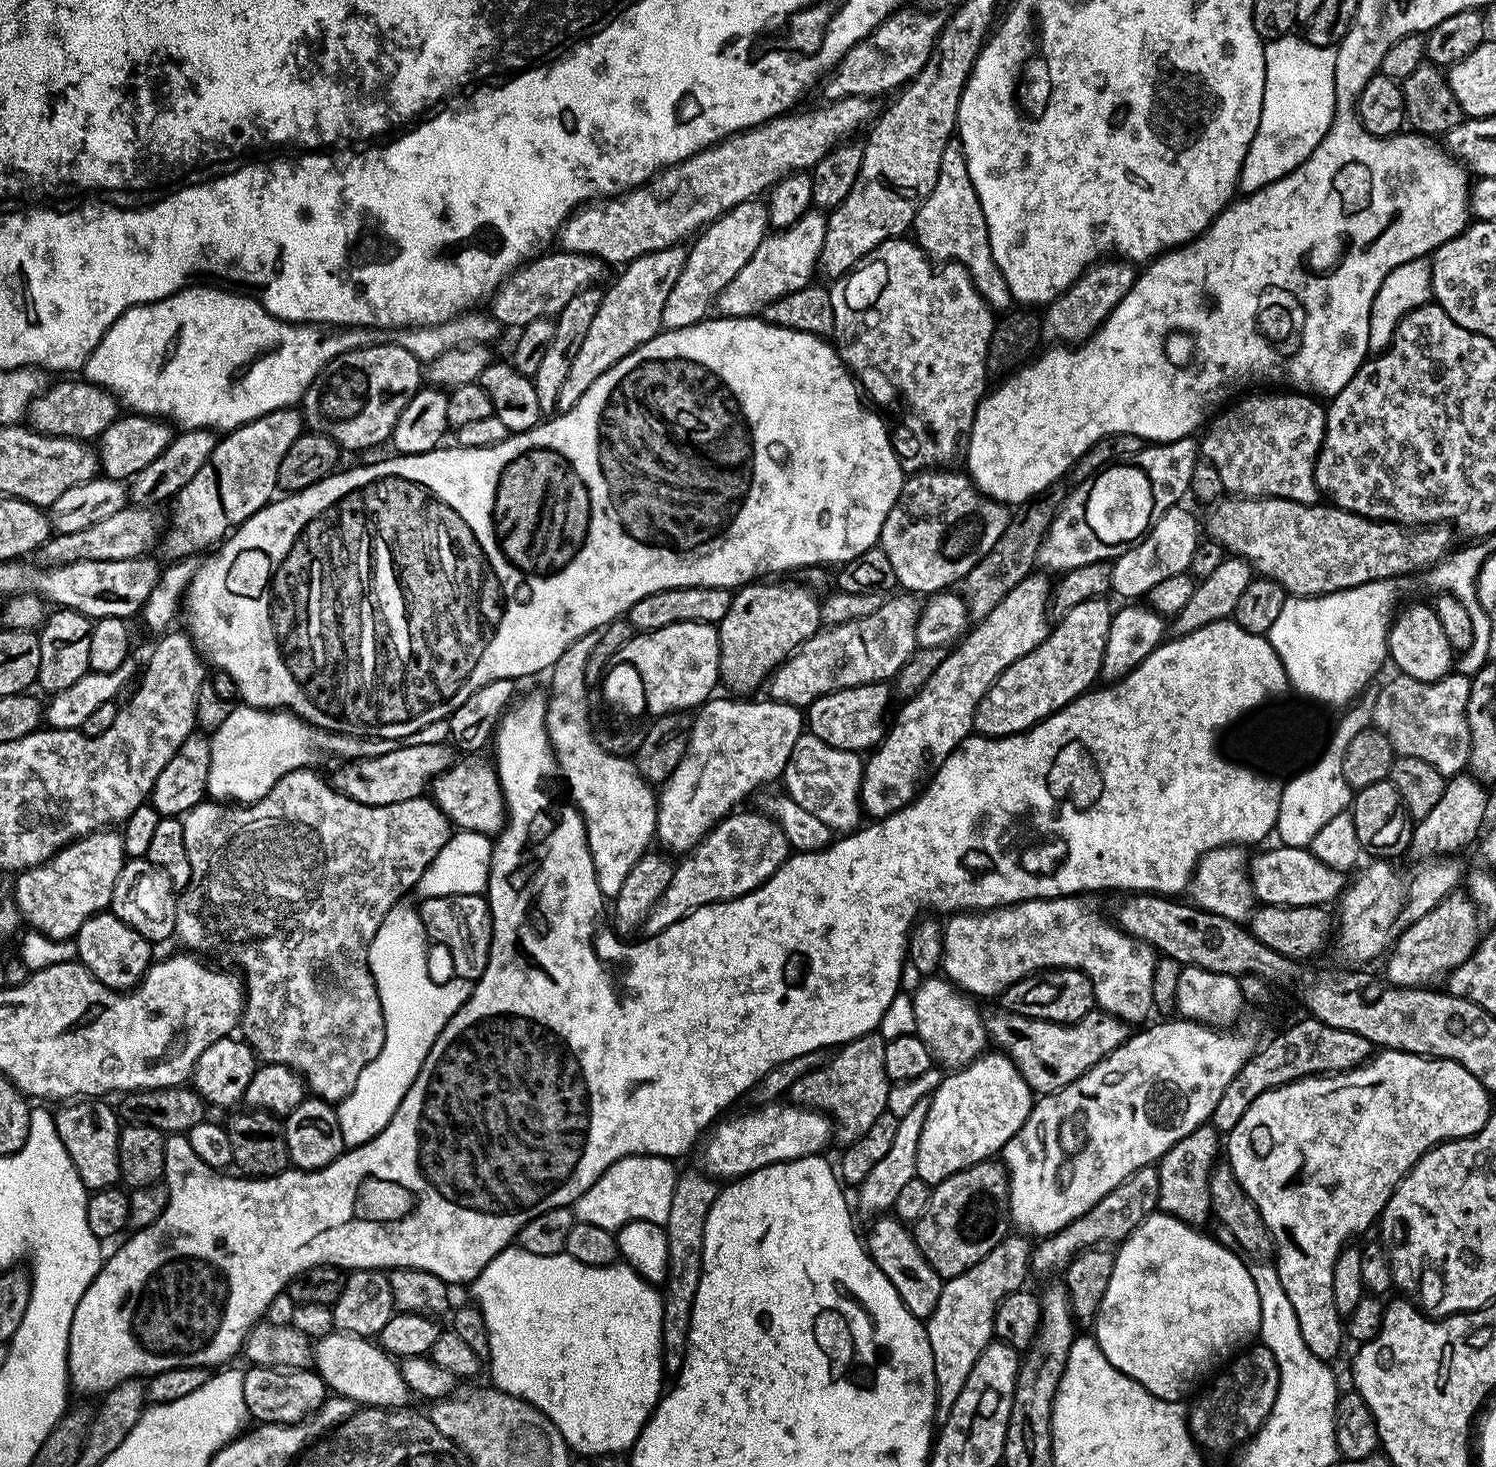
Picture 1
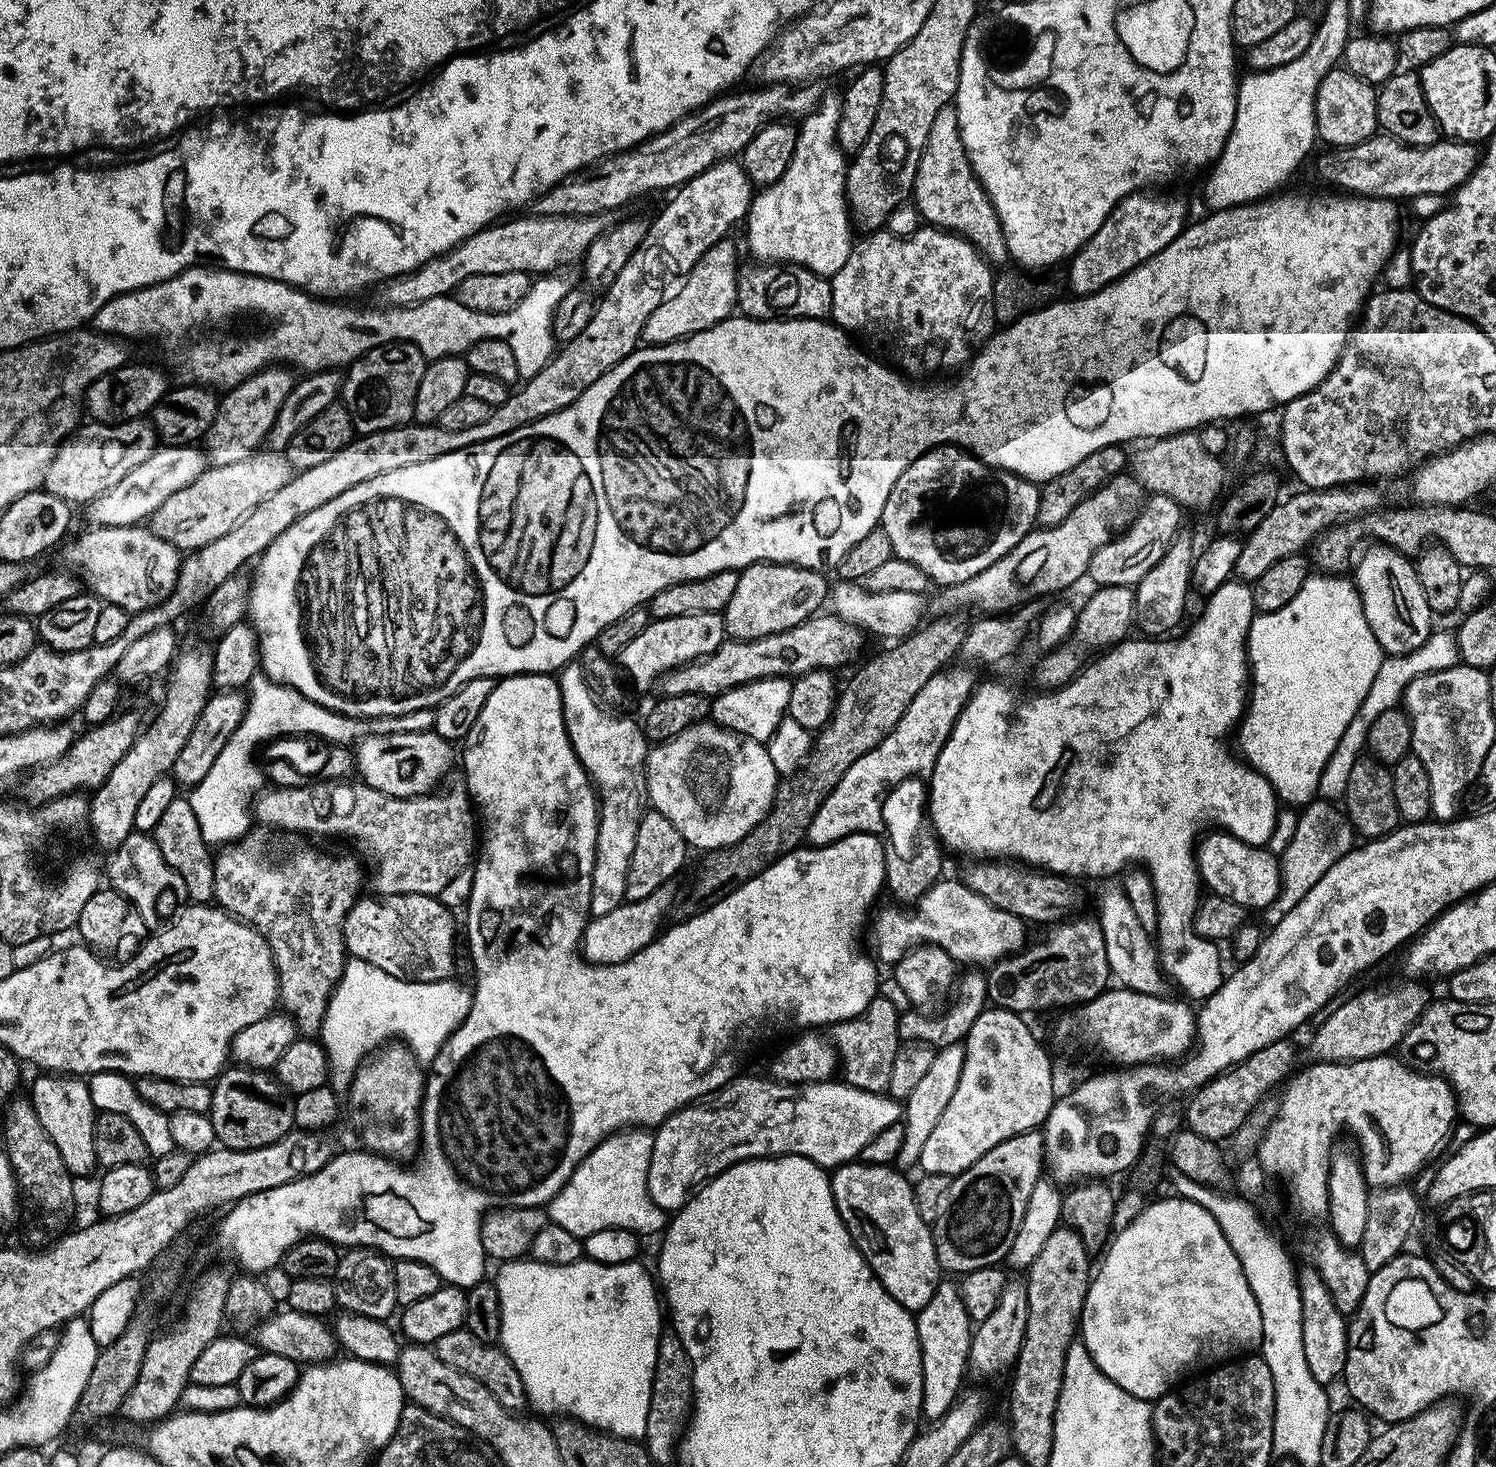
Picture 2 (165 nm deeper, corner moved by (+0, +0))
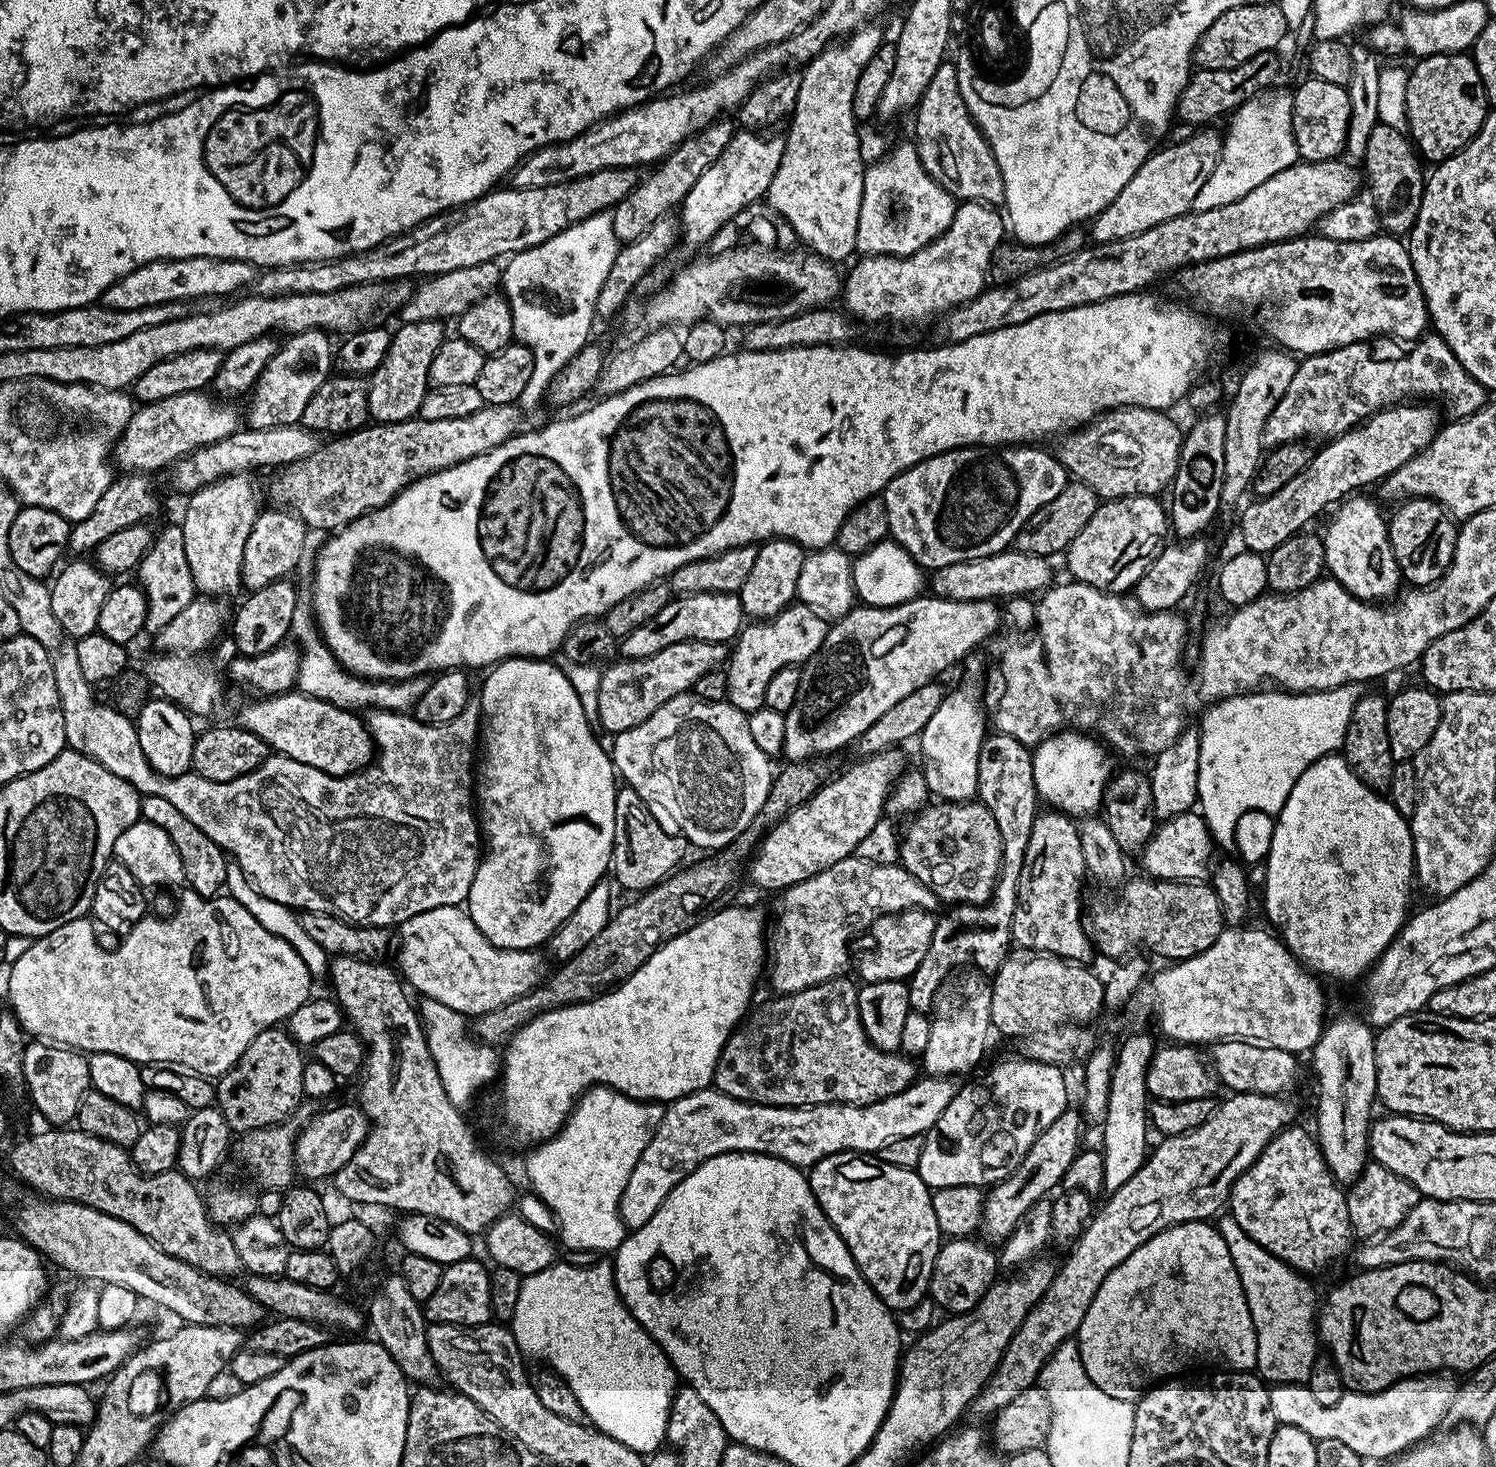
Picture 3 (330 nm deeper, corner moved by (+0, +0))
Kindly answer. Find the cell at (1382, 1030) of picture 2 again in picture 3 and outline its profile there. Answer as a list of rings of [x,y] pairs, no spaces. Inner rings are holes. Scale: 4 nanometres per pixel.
[[[1238,1092],[1227,1098],[1229,1100],[1218,1104],[1212,1117],[1206,1122],[1202,1122],[1202,1126],[1191,1128],[1186,1134],[1161,1139],[1159,1141],[1161,1144],[1157,1148],[1155,1145],[1151,1149],[1150,1155],[1138,1170],[1138,1174],[1134,1174],[1134,1178],[1130,1178],[1130,1182],[1126,1182],[1126,1186],[1111,1193],[1107,1197],[1108,1201],[1101,1208],[1099,1205],[1098,1211],[1092,1219],[1085,1223],[1084,1231],[1080,1233],[1080,1239],[1065,1255],[1069,1256],[1065,1258],[1064,1265],[1055,1269],[1046,1294],[1042,1294],[1042,1298],[1030,1310],[1030,1314],[1026,1314],[1026,1318],[1022,1322],[1022,1326],[1018,1326],[1014,1338],[1010,1338],[998,1366],[990,1374],[990,1378],[985,1384],[980,1387],[979,1394],[968,1405],[966,1412],[969,1417],[972,1415],[976,1419],[973,1421],[987,1421],[995,1416],[998,1410],[1002,1410],[1002,1406],[1014,1402],[1014,1398],[1018,1398],[1018,1394],[1022,1394],[1022,1390],[1033,1387],[1040,1379],[1044,1363],[1052,1357],[1054,1350],[1058,1350],[1058,1346],[1062,1346],[1062,1342],[1073,1339],[1079,1333],[1082,1318],[1086,1318],[1086,1310],[1090,1310],[1090,1302],[1094,1302],[1094,1294],[1098,1294],[1098,1286],[1102,1286],[1105,1278],[1118,1265],[1126,1262],[1126,1258],[1130,1258],[1130,1254],[1134,1254],[1134,1250],[1138,1250],[1138,1246],[1142,1246],[1150,1238],[1154,1238],[1154,1234],[1167,1228],[1173,1228],[1175,1224],[1185,1224],[1195,1220],[1211,1221],[1213,1219],[1211,1216],[1215,1217],[1221,1211],[1219,1208],[1223,1209],[1227,1205],[1228,1196],[1232,1193],[1236,1179],[1258,1159],[1262,1150],[1266,1150],[1268,1143],[1283,1128],[1287,1128],[1293,1123],[1292,1104],[1283,1095],[1259,1096],[1253,1092]]]

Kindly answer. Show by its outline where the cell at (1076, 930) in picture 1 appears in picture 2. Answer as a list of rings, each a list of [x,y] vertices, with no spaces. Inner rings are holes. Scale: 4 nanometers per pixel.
[[[960,878],[937,880],[911,911],[900,906],[891,907],[875,913],[876,948],[880,951],[879,959],[884,959],[888,966],[894,966],[905,952],[911,952],[914,946],[921,944],[933,944],[946,950],[960,966],[991,966],[1021,951],[1030,931],[1025,921],[1006,910],[998,910],[998,906],[986,902],[986,898],[974,894]]]

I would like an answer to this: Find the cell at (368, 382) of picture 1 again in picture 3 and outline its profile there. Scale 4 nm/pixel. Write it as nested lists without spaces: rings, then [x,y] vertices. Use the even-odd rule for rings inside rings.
[[[423,320],[413,324],[400,324],[392,332],[390,350],[382,358],[382,366],[374,370],[368,380],[368,414],[373,421],[393,424],[411,420],[422,406],[422,398],[428,392],[430,362],[438,354],[438,346],[446,338],[445,325],[439,320]]]

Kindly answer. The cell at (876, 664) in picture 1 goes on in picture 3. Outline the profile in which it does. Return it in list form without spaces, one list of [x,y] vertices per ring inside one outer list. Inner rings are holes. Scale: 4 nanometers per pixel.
[[[687,640],[674,642],[658,654],[650,654],[637,660],[617,659],[617,664],[609,663],[601,674],[598,686],[598,718],[605,733],[625,732],[650,718],[658,706],[670,702],[670,698],[691,693],[694,682],[702,674],[717,671],[727,661],[730,648],[727,643]]]

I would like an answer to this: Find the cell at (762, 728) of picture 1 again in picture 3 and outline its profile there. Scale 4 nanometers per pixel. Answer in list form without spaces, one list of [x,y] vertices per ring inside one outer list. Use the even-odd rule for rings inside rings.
[[[799,602],[789,604],[777,616],[771,616],[768,620],[749,623],[736,637],[726,661],[727,703],[733,704],[745,714],[763,708],[766,686],[770,686],[770,678],[774,678],[778,670],[803,665],[805,660],[810,659],[822,646],[829,627],[829,621],[819,612]]]

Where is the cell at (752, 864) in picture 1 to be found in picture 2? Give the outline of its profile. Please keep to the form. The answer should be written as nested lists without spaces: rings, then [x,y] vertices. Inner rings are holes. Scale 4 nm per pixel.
[[[669,882],[658,886],[654,894],[646,898],[630,900],[619,904],[610,914],[592,916],[584,927],[582,955],[590,964],[621,964],[631,958],[636,952],[641,952],[646,945],[656,939],[658,933],[665,927],[664,915],[672,908],[676,900],[675,883]]]

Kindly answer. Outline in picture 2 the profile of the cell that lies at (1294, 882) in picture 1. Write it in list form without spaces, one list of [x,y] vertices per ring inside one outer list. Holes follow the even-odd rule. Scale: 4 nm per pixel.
[[[1212,830],[1195,849],[1196,867],[1203,887],[1211,895],[1225,896],[1246,910],[1263,910],[1280,893],[1280,861],[1267,847],[1247,844],[1223,830]]]

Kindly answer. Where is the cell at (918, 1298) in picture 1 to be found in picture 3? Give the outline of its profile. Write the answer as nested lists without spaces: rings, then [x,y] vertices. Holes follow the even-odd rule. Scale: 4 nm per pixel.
[[[839,1152],[838,1154],[830,1154],[823,1156],[817,1164],[812,1165],[807,1173],[808,1185],[812,1188],[814,1198],[818,1202],[818,1206],[826,1214],[826,1218],[838,1230],[838,1234],[846,1242],[846,1246],[850,1250],[850,1254],[854,1258],[854,1262],[860,1268],[860,1273],[866,1278],[866,1282],[878,1294],[878,1298],[890,1309],[897,1313],[904,1312],[907,1308],[916,1308],[923,1302],[924,1296],[929,1295],[928,1287],[932,1281],[932,1271],[934,1270],[934,1262],[936,1255],[940,1253],[940,1245],[942,1243],[942,1233],[938,1226],[938,1218],[934,1218],[934,1206],[932,1205],[932,1192],[926,1182],[922,1182],[920,1173],[902,1166],[890,1166],[890,1162],[882,1162],[879,1155],[865,1154],[863,1152]]]

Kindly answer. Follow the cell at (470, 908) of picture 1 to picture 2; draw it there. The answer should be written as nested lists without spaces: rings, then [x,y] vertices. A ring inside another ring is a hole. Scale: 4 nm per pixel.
[[[422,894],[365,895],[344,915],[344,947],[349,957],[403,977],[416,952],[424,959],[419,975],[447,980],[456,968],[456,920],[443,899]]]

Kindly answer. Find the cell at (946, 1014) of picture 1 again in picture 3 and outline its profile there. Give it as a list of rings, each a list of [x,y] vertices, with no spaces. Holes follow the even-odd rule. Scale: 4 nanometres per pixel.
[[[906,908],[889,916],[880,916],[870,929],[870,935],[876,945],[860,956],[860,980],[864,982],[882,982],[883,980],[907,981],[918,970],[930,942],[934,938],[937,917],[931,911],[922,908]]]

